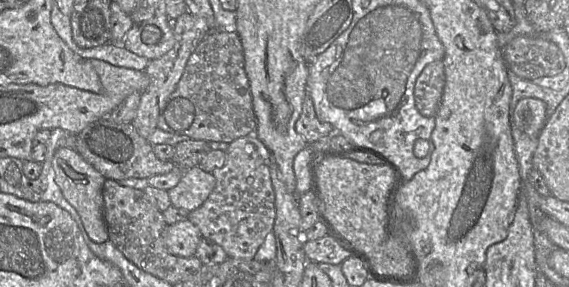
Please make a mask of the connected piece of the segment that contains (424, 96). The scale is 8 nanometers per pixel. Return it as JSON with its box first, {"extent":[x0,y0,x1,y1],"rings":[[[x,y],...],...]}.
{"extent":[414,60,445,117],"rings":[[[442,60],[429,63],[418,76],[414,97],[418,111],[426,117],[434,117],[440,106],[445,85],[445,69]]]}

